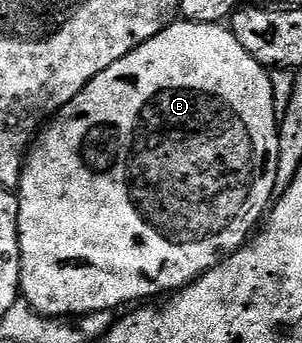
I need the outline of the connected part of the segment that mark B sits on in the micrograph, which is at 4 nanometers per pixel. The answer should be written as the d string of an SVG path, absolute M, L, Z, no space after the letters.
M174 20L172 24L163 32L159 32L151 40L139 44L123 60L115 60L111 68L99 72L71 100L67 105L54 114L51 121L38 133L31 149L28 151L25 168L21 172L21 185L19 187L19 252L21 253L21 293L20 297L35 312L44 314L47 318L68 318L75 314L90 314L91 312L103 312L104 310L116 311L117 306L128 307L130 304L140 303L142 300L153 300L156 294L160 296L168 295L170 292L176 292L183 287L188 286L203 272L207 272L211 267L216 266L222 258L233 254L246 240L258 229L259 223L266 217L271 203L275 198L275 191L278 189L277 165L279 164L279 106L273 103L273 82L269 79L270 71L261 63L256 62L239 44L239 40L234 36L232 29L228 25L212 22L211 24L199 24L198 22L187 22L184 20Z

